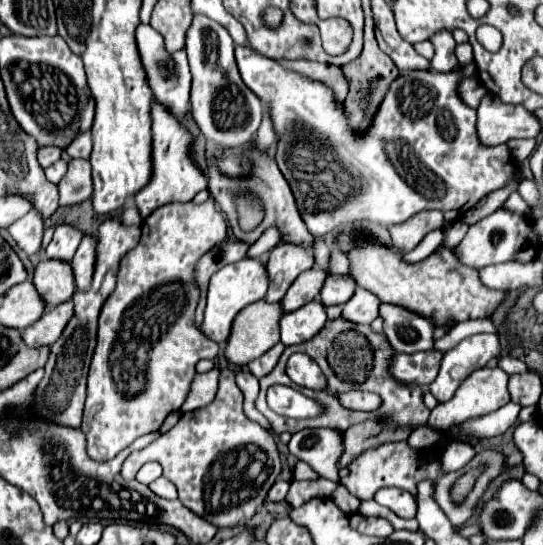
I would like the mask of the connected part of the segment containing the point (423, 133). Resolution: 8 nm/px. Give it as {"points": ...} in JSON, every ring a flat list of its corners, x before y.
{"points":[[235,46,235,60,237,60,237,66,239,66,239,72,241,72,241,78,243,82,251,88,253,94,257,94,263,104,267,106,269,110,269,116,273,120,273,126,275,126,275,134,277,134,277,144,275,144,275,162,281,170,281,174,289,180,289,186,291,186,291,192,297,200,297,208,301,212,301,218,305,220,309,232,313,236,325,236,329,234,331,230,339,228,339,226,345,226,345,224,351,224,351,222,359,222,359,220,365,220,365,222,379,222,383,226,393,226,393,224,401,224,405,220,409,220,409,216,415,216,423,210,441,210,445,214,447,220,459,220,463,216,463,210,465,208,473,208,483,196,495,192,495,188,503,188,503,184,509,184,511,180,525,180,525,176,521,174,521,170,517,168,515,162,511,162,511,156,509,156,509,148,505,144,497,146,497,148,485,148,479,138,477,138,477,132,475,132,475,118,477,118,477,112,473,108,469,108,467,104,463,104,463,100,459,98,459,78,455,76,455,72,447,72,447,74,441,74,441,72,435,72,433,68,431,70,415,70,415,72,407,72,407,74,401,74,397,80,391,82,389,90,387,90,387,96,383,96,383,104,379,104,379,112,375,112,373,116,373,122,371,122,371,128,363,134,359,132,351,132,351,124,349,124,349,116,343,108,343,102,339,102,333,94,333,90,319,82,319,80,313,80,309,76,303,76,303,74,297,74,293,70,287,70,283,68,279,62,255,52,253,48,243,48,243,46]]}

